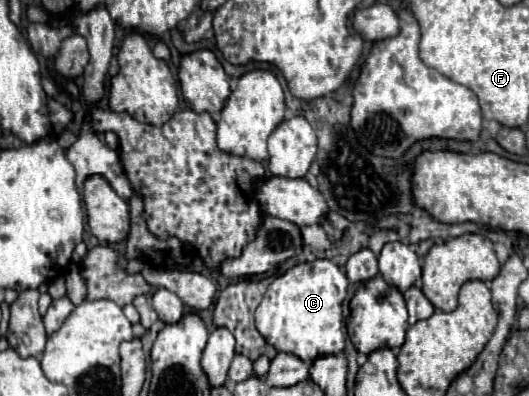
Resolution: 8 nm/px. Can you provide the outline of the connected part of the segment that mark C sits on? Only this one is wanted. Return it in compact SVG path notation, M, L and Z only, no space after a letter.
M330 259L296 265L268 285L254 315L256 329L276 351L296 355L306 363L324 355L336 355L344 351L342 301L346 287L348 279L344 271Z

